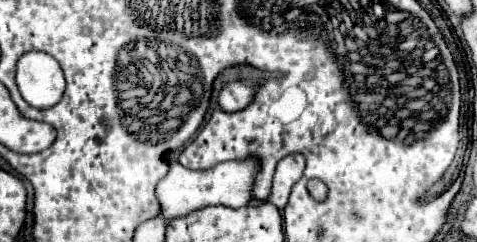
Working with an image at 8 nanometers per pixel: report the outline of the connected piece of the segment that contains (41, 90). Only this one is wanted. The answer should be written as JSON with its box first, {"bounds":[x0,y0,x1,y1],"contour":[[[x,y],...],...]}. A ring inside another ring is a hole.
{"bounds":[17,51,65,109],"contour":[[[27,51],[17,61],[17,87],[21,97],[37,109],[53,107],[65,91],[65,77],[59,63],[43,51]]]}

